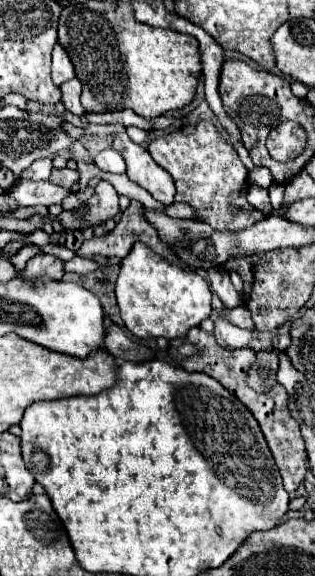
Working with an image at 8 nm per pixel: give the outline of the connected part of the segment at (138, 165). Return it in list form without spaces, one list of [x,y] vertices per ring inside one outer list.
[[[117,133],[113,141],[113,149],[119,151],[127,163],[127,177],[149,191],[153,199],[163,205],[171,205],[175,199],[175,185],[173,177],[159,167],[147,149],[133,143],[127,133]]]

